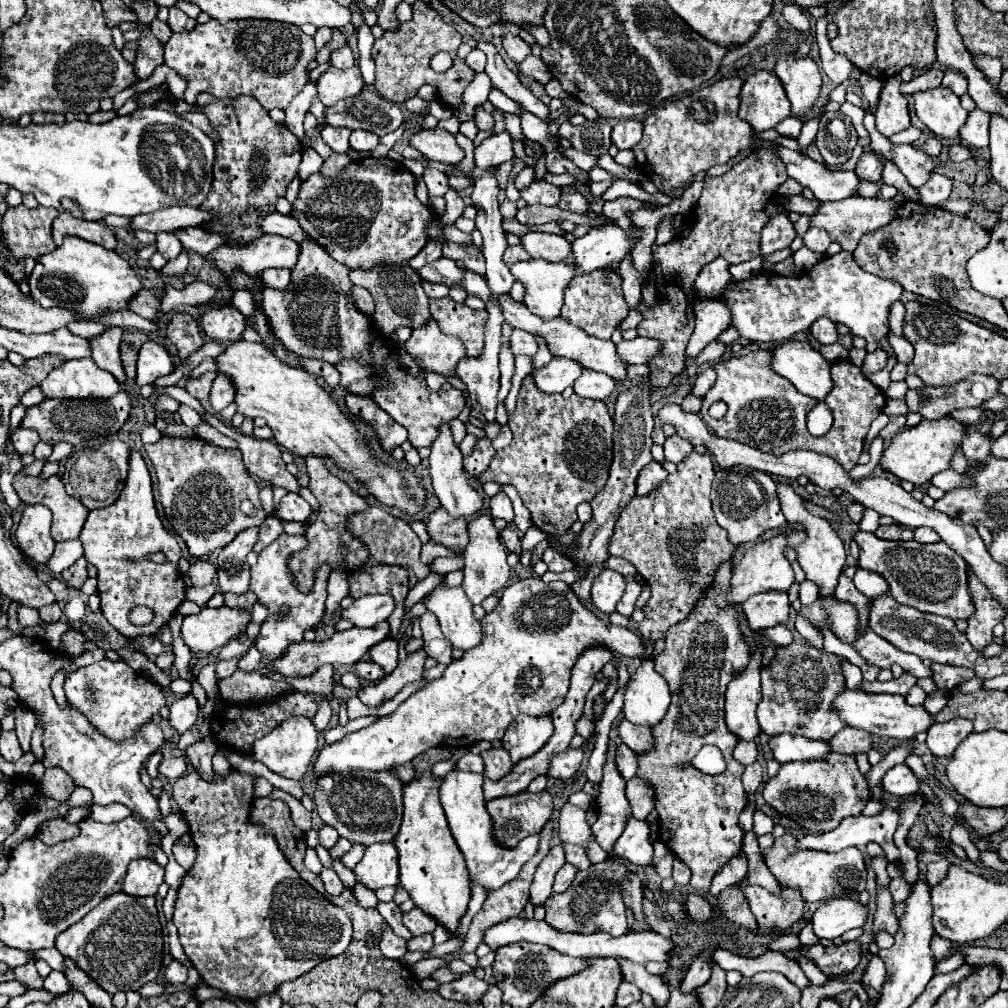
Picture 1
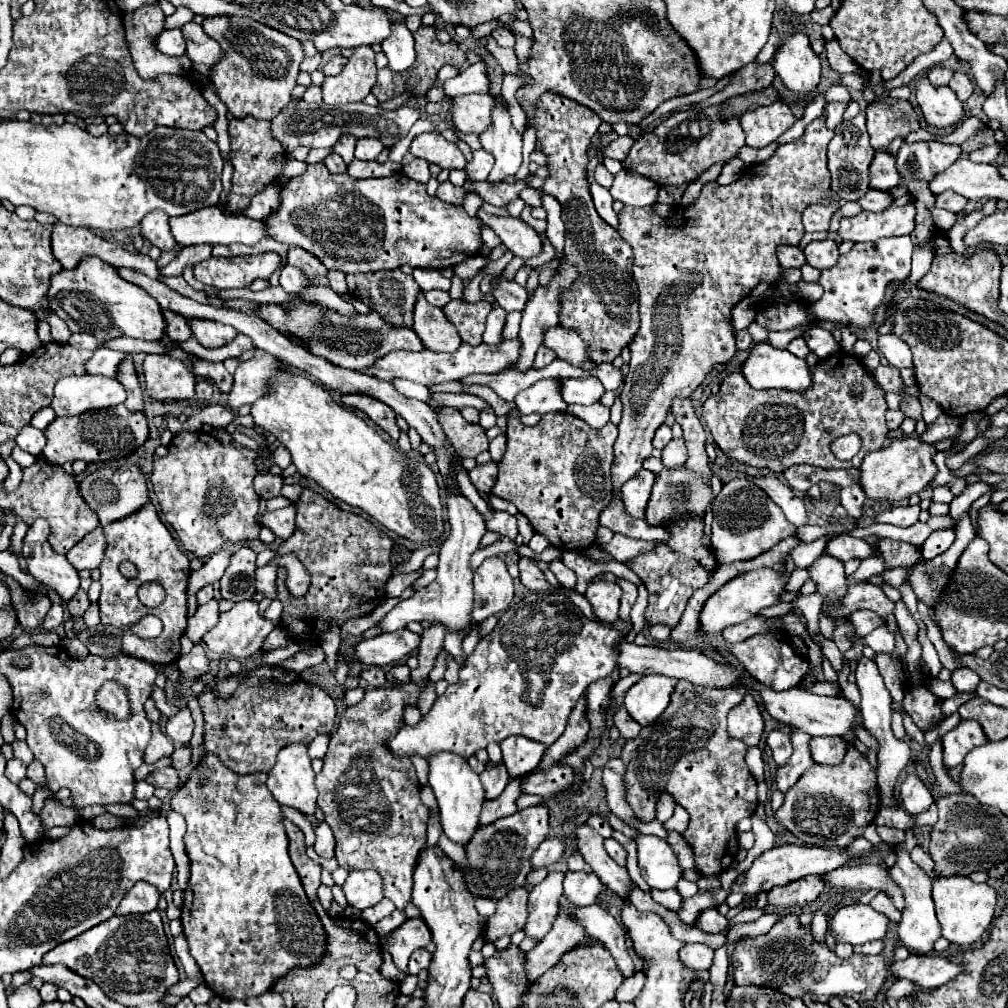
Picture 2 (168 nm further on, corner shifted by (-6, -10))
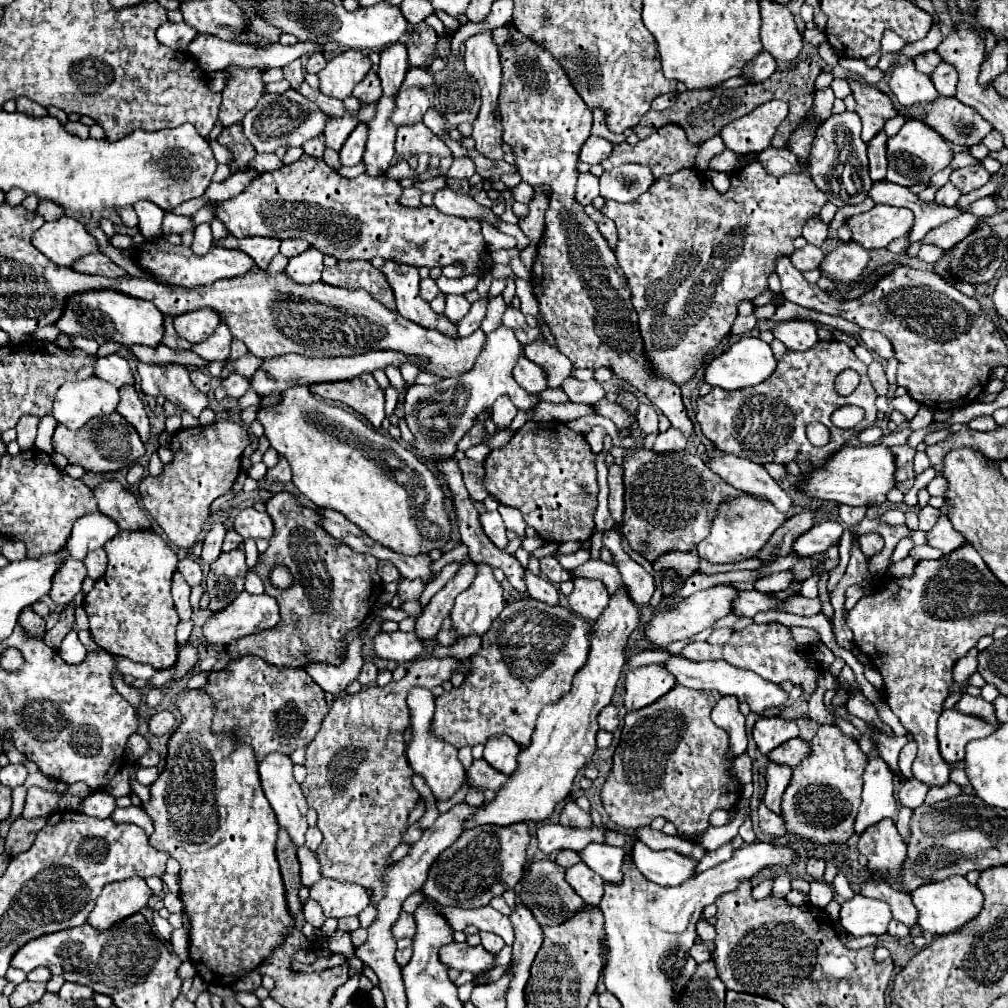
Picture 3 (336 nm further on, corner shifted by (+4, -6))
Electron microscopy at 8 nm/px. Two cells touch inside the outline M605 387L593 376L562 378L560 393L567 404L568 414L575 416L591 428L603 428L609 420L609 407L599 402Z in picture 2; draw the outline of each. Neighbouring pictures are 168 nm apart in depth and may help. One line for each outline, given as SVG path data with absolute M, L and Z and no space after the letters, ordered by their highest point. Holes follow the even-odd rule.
M593 376L583 378L562 378L560 393L564 403L591 405L601 400L605 394L605 387L599 383L599 379Z
M601 402L591 405L568 404L566 411L568 414L575 416L584 423L589 424L591 428L603 428L609 420L609 407L604 406Z

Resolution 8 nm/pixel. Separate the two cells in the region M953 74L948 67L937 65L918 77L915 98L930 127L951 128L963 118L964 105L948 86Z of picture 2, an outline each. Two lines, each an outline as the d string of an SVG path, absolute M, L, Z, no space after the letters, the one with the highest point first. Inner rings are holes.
M944 65L933 66L928 69L927 77L929 83L934 86L948 86L951 77L953 77L953 70L950 70Z
M927 74L920 75L916 83L916 102L930 127L951 128L963 118L964 105L949 86L931 85Z

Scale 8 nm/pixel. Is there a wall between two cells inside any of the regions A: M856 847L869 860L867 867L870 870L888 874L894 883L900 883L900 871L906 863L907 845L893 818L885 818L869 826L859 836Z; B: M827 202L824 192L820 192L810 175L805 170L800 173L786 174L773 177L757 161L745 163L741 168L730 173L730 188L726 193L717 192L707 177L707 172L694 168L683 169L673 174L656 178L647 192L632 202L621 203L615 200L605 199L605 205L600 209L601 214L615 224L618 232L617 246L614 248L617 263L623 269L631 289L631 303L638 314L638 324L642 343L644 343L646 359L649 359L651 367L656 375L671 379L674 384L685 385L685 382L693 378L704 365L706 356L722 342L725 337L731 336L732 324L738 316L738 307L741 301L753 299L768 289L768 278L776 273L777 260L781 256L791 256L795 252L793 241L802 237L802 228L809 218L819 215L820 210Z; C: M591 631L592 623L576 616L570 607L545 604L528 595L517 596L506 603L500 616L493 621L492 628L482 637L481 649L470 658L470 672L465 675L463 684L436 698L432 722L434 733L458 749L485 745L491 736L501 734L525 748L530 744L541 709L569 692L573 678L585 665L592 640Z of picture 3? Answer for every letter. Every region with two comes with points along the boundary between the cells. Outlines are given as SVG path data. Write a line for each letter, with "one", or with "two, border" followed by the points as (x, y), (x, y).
A: one
B: one
C: one

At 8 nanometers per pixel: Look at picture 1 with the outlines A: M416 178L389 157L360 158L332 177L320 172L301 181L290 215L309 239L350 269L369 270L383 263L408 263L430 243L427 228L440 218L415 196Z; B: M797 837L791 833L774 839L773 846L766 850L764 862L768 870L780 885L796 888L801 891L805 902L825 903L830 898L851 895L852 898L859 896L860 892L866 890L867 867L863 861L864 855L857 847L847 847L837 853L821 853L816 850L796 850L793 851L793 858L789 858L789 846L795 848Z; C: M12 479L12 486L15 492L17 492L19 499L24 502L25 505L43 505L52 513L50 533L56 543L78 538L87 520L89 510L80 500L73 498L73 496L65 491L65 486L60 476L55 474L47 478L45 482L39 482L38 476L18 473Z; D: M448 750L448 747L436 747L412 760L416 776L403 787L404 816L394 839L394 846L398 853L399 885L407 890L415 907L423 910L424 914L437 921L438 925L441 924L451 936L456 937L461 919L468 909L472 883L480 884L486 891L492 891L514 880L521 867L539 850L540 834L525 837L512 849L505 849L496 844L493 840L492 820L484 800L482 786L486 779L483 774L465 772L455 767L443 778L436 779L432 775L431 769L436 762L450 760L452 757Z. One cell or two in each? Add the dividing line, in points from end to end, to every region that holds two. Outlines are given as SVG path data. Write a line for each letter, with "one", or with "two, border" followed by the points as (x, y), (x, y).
A: one
B: one
C: one
D: two, border (441, 778), (437, 787), (438, 801), (449, 832), (461, 852), (471, 883)

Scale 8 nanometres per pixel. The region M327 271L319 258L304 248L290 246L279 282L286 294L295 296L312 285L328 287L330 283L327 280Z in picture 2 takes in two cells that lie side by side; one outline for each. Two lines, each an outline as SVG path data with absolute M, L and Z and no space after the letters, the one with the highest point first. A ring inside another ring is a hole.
M290 246L287 251L286 264L295 266L300 272L306 273L310 279L309 286L329 286L329 280L327 280L327 269L321 263L319 258L313 256L313 254L299 248L299 246Z
M286 266L281 270L280 285L286 294L295 296L309 287L310 279L306 273L300 272L295 266Z

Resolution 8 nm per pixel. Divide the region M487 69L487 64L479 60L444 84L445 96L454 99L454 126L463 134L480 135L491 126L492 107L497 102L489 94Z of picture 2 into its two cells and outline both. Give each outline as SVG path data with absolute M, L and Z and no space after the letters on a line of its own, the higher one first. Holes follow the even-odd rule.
M483 60L471 64L469 68L445 82L445 96L454 98L475 93L489 93L491 82L487 69L487 64Z
M489 93L462 95L453 99L452 119L459 132L480 135L491 126L492 107L497 102Z

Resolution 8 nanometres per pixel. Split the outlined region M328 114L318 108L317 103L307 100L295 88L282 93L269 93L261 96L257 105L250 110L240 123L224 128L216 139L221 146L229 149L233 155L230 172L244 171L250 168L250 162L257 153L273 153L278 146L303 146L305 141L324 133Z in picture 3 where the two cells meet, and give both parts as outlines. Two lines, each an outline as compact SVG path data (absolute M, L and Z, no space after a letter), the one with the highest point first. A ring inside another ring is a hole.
M295 88L282 93L261 96L257 105L240 122L243 134L257 153L273 153L278 146L303 146L305 141L324 133L328 114L318 108L317 103L307 100Z
M240 123L224 128L216 140L221 146L229 149L233 155L232 163L230 163L231 173L250 168L250 162L257 152L244 136Z

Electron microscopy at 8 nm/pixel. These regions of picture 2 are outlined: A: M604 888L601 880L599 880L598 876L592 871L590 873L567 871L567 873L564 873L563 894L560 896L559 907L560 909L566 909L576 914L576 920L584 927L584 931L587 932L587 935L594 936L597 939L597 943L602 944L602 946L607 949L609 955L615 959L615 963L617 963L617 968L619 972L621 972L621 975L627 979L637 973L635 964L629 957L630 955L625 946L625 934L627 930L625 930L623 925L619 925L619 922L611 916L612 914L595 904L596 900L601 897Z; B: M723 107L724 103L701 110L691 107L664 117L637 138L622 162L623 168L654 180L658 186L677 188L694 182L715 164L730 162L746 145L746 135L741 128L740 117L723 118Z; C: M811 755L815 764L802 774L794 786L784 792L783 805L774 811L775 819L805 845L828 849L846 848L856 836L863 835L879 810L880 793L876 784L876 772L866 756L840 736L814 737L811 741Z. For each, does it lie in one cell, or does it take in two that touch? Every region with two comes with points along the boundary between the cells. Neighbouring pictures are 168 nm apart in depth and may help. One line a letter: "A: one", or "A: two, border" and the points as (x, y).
A: two, border (561, 895), (564, 895), (574, 905), (594, 904)
B: one
C: two, border (851, 744), (838, 764), (815, 763)

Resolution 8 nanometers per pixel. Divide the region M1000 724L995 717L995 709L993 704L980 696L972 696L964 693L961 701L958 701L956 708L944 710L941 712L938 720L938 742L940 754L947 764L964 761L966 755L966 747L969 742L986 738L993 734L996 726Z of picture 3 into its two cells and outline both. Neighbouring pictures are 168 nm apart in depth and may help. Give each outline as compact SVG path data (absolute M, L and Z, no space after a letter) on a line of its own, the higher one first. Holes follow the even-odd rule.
M964 693L961 701L958 701L956 710L964 712L966 715L979 716L982 720L986 720L989 724L997 726L1000 722L995 717L995 709L993 704L980 696L972 696L971 694Z
M956 708L941 712L938 720L940 754L947 764L964 761L969 742L986 738L995 732L996 726L979 716L966 715Z

